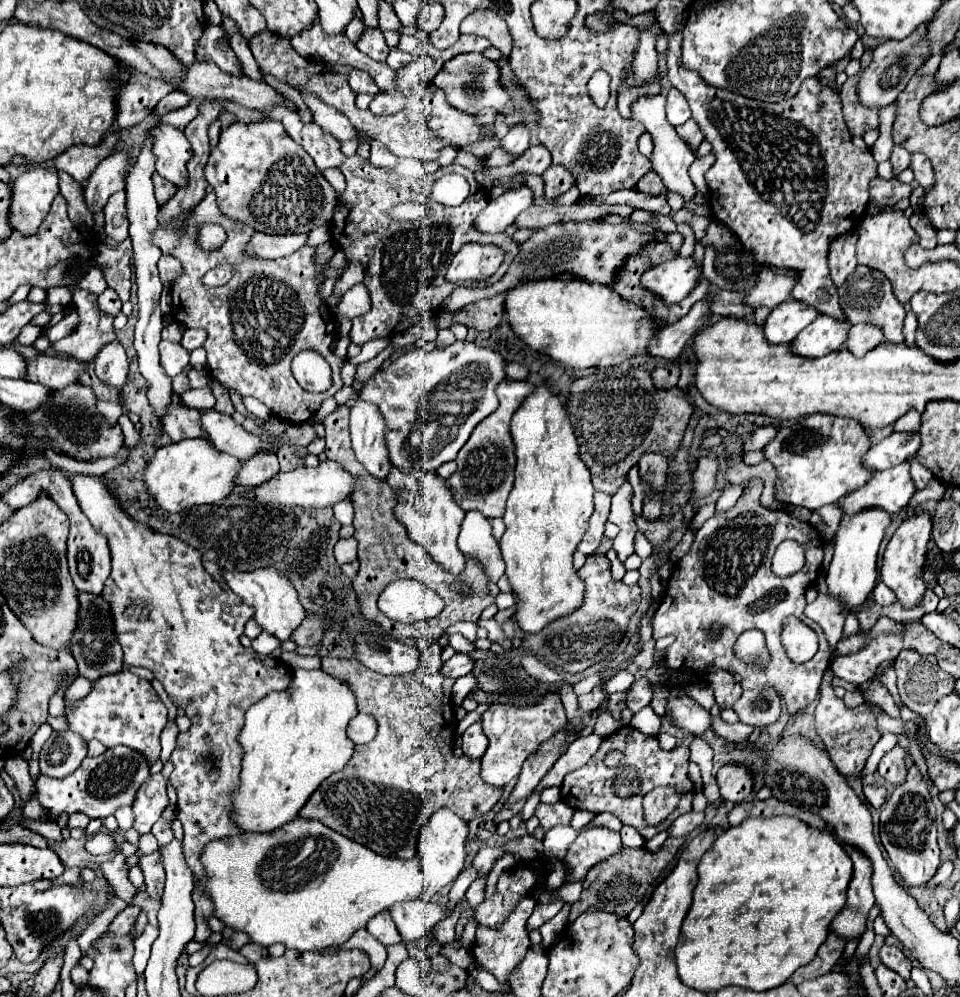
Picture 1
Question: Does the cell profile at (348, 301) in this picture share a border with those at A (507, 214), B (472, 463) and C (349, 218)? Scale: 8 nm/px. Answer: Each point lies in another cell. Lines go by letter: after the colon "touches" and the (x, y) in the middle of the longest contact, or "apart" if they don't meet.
A: apart
B: apart
C: touches (368, 301)

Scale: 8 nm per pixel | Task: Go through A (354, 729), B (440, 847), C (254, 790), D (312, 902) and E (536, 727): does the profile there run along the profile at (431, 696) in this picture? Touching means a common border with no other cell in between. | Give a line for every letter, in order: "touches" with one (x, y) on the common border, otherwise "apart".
A: touches (376, 727)
B: touches (429, 818)
C: touches (325, 779)
D: touches (355, 841)
E: touches (485, 781)

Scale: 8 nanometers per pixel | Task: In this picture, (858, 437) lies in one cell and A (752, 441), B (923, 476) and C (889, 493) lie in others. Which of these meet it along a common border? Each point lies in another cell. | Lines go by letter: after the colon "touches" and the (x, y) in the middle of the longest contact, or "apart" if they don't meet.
A: touches (770, 439)
B: apart
C: touches (855, 488)

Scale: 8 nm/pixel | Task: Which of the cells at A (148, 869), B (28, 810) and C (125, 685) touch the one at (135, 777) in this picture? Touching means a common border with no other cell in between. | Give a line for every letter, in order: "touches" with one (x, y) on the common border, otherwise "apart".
A: apart
B: touches (39, 805)
C: touches (132, 749)

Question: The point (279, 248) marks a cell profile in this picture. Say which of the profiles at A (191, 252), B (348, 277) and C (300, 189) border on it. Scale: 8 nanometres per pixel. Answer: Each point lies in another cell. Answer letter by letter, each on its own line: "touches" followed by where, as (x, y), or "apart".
A: touches (266, 257)
B: apart
C: touches (281, 234)

